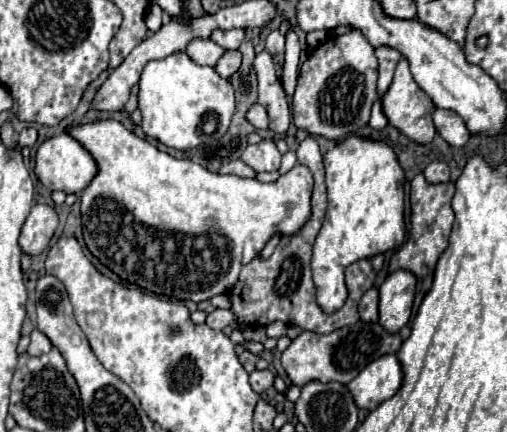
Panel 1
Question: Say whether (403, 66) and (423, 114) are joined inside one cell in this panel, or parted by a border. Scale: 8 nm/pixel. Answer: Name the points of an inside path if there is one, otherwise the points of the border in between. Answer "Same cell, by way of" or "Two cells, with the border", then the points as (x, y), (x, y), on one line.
Same cell, by way of (403, 101), (407, 110)

